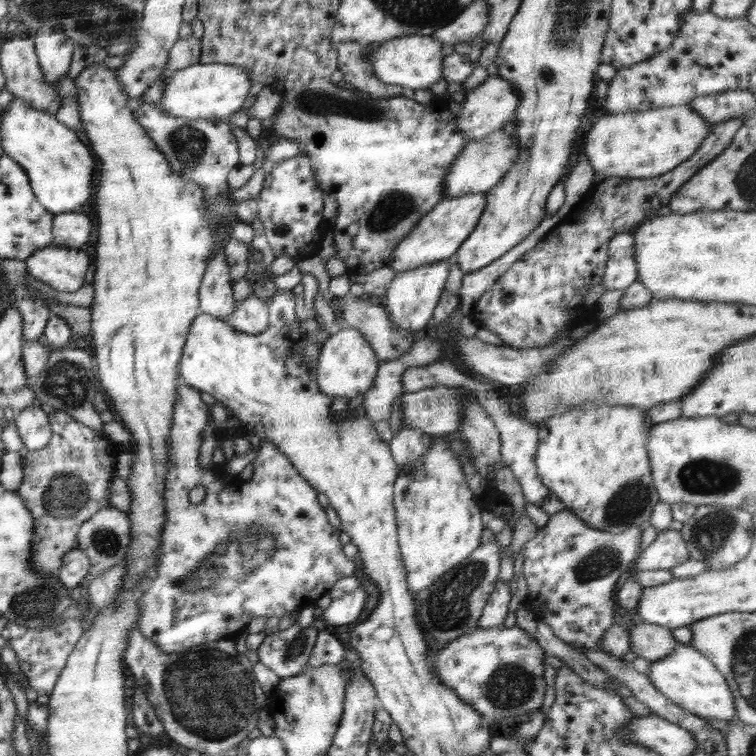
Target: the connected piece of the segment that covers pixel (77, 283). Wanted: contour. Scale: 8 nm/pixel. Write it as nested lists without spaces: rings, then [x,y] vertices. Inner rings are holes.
[[[56,245],[46,246],[24,261],[27,273],[59,292],[76,292],[83,288],[90,266],[85,250]]]

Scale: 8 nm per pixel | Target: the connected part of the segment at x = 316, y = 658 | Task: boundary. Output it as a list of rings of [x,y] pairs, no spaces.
[[[334,629],[321,631],[305,670],[320,666],[336,666],[343,662],[344,644],[335,636]]]

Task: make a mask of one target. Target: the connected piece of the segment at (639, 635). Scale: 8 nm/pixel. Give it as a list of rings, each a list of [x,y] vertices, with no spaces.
[[[636,618],[631,622],[631,650],[638,657],[651,663],[667,658],[676,649],[677,641],[673,630],[661,625],[654,625]]]

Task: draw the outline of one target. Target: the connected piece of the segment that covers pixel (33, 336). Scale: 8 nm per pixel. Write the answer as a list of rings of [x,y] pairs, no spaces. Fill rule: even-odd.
[[[20,298],[16,306],[23,315],[23,341],[42,340],[46,323],[52,315],[47,302],[37,298]]]

